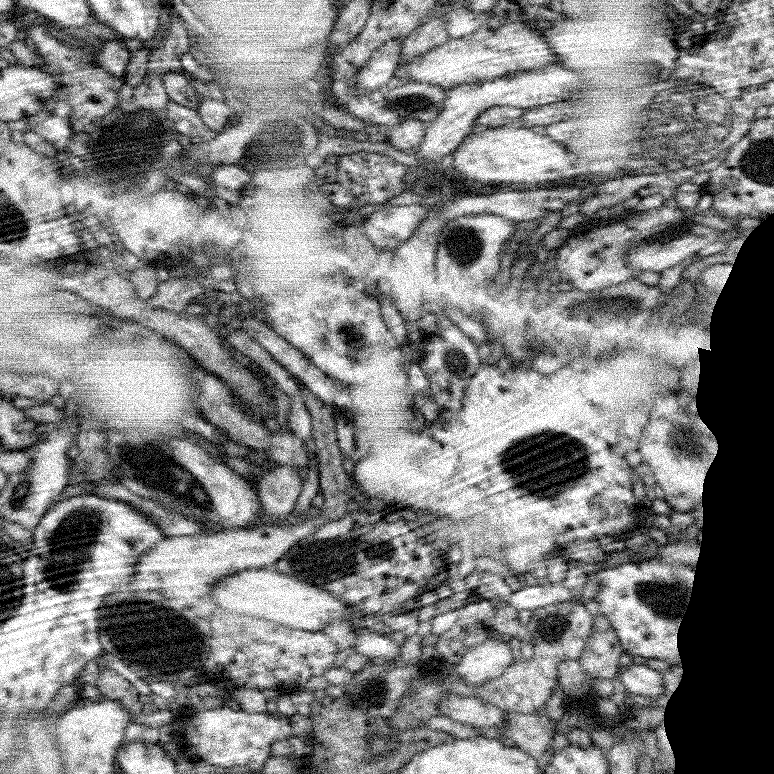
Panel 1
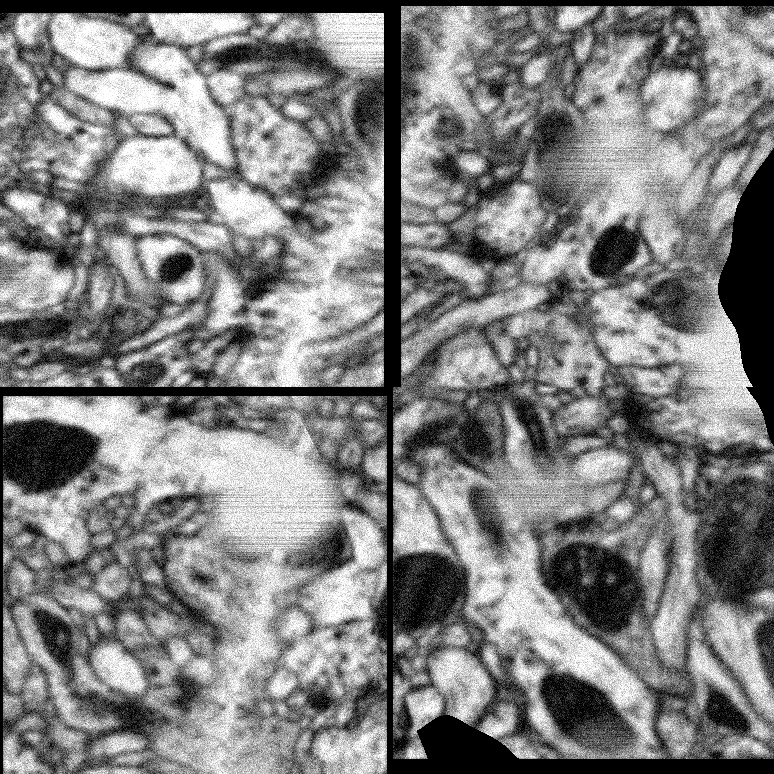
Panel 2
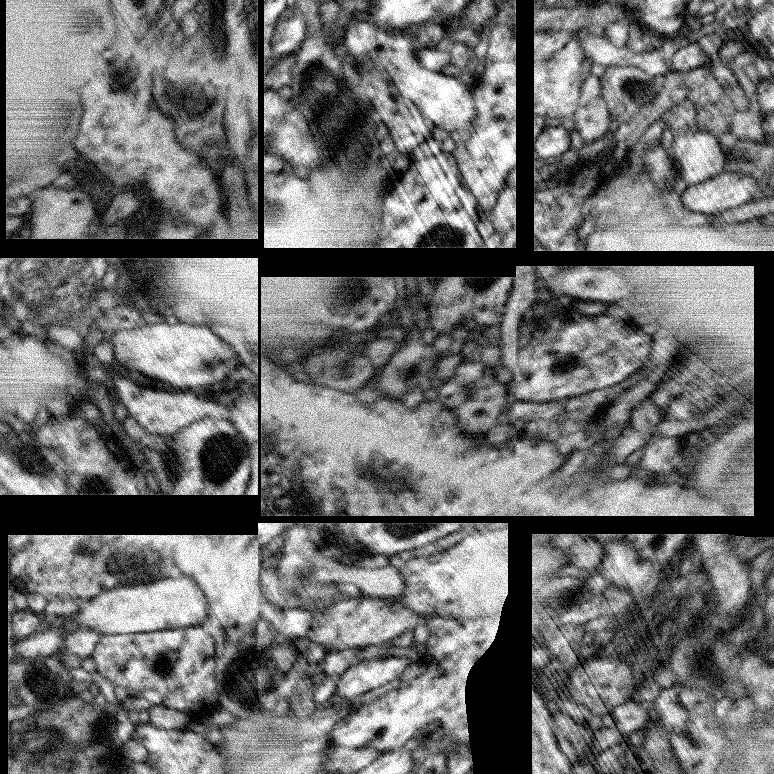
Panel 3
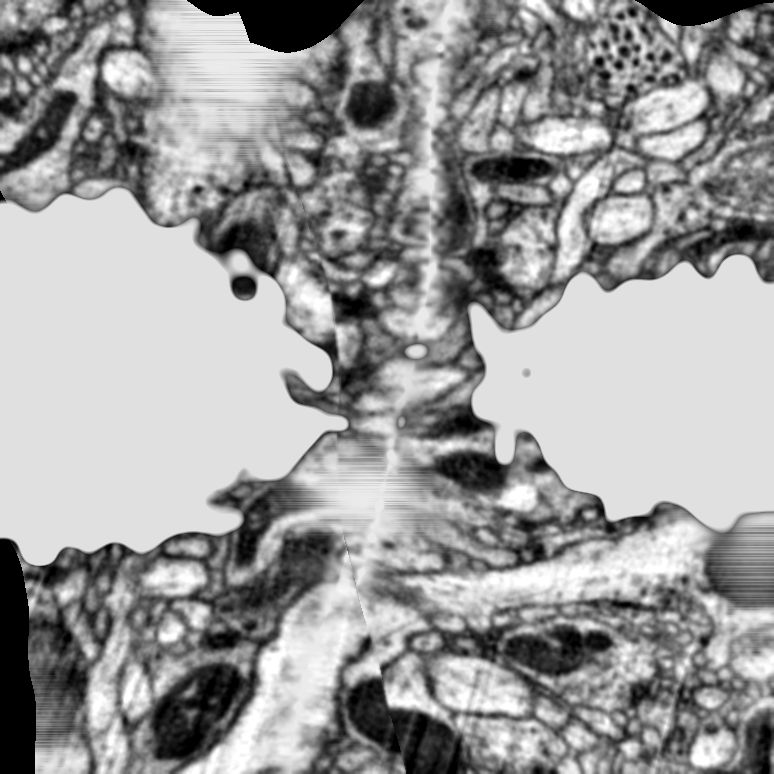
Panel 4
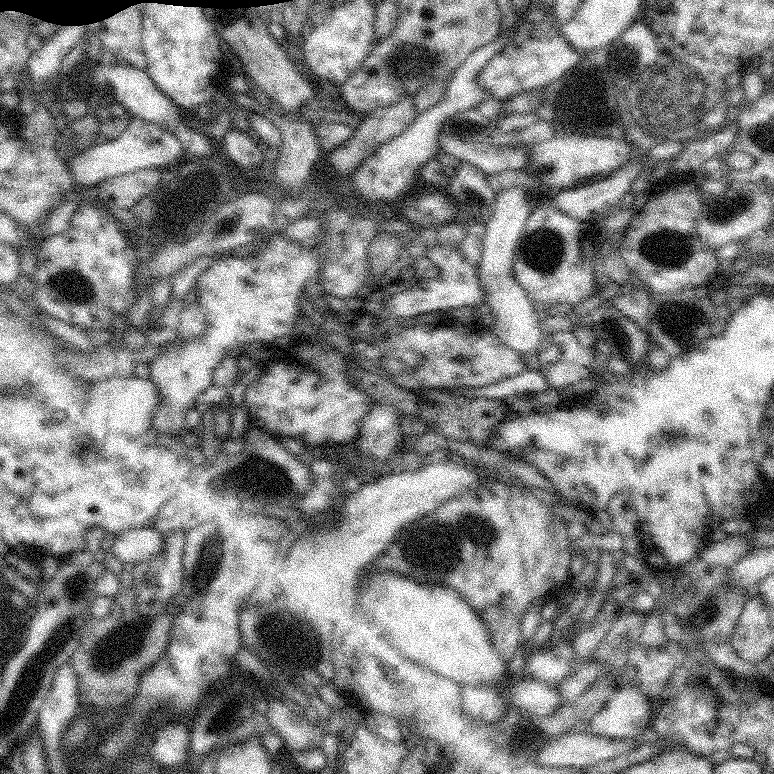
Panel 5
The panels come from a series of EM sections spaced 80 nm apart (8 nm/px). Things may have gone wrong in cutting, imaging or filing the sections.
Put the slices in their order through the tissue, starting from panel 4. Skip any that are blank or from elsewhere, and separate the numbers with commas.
4, 2, 1, 3, 5

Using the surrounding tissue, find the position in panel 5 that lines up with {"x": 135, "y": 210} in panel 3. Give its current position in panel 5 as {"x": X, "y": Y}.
{"x": 166, "y": 762}

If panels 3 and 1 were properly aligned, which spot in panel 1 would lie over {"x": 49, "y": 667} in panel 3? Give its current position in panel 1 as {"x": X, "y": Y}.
{"x": 376, "y": 670}

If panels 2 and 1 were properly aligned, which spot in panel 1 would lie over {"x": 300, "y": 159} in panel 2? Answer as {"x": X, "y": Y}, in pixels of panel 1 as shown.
{"x": 344, "y": 182}

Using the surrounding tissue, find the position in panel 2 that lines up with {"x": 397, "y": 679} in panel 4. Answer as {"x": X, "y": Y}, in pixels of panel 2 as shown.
{"x": 425, "y": 522}

